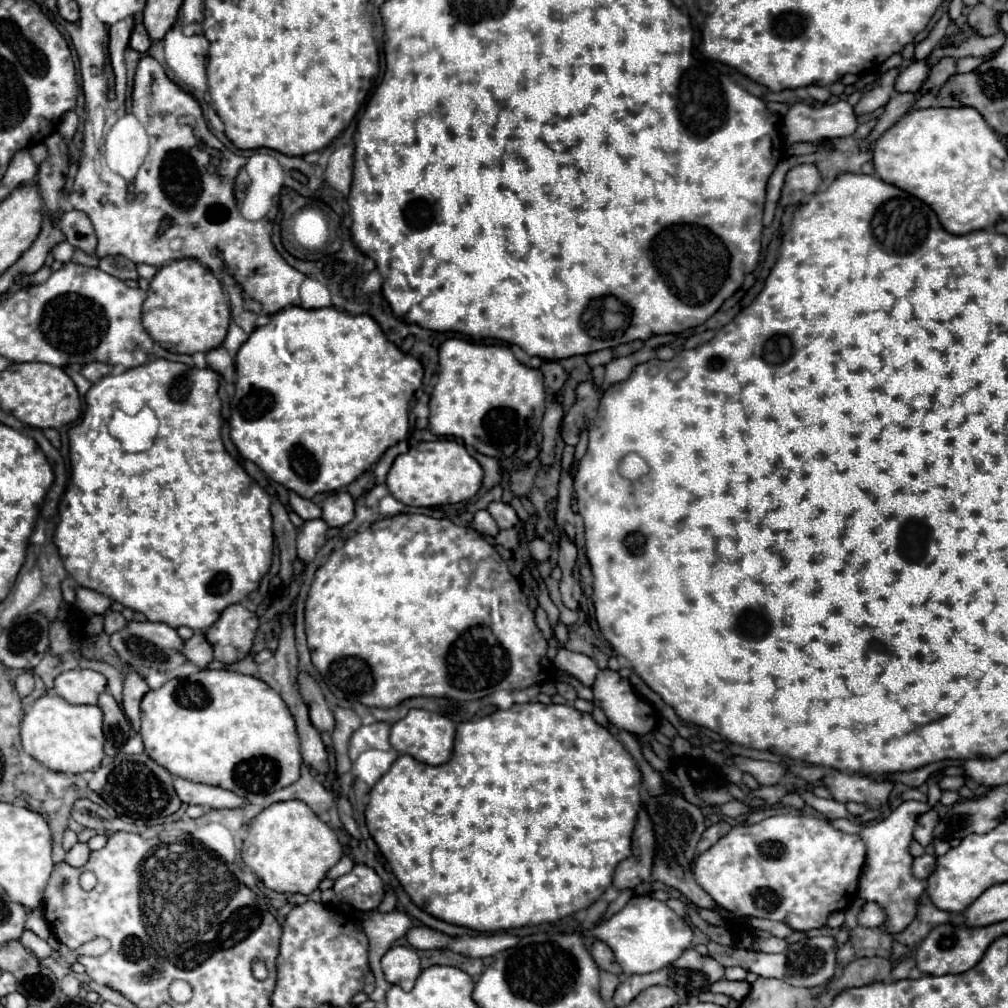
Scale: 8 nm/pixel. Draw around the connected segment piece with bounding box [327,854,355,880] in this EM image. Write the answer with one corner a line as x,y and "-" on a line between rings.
343,854
343,858
327,872
327,878
331,878
331,880
337,880
339,876
343,876
343,874
347,874
351,868
353,868
353,860
351,860
351,856
347,856
347,854

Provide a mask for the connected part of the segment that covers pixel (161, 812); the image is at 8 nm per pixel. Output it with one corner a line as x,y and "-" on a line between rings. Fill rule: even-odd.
145,752
133,756
117,756
111,766
101,766
89,780
89,788
97,792
119,816
135,818
163,818
179,810
181,800
173,788
171,774
153,762
-
121,780
121,782
119,782

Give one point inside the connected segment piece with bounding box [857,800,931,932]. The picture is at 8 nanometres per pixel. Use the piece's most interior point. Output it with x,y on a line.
886,880

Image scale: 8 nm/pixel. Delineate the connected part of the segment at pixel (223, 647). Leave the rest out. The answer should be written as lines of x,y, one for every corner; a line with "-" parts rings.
241,604
225,608
225,614
221,614
221,618
209,630
205,630
205,636
213,644
215,660
233,664
249,656
257,628
259,618
255,612
245,610

